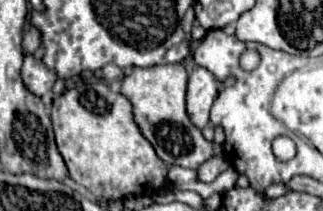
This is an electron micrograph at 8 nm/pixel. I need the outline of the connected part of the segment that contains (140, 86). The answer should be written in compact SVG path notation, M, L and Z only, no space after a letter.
M156 64L152 68L132 68L132 72L122 78L120 92L132 102L134 122L144 138L152 144L158 158L166 164L196 168L212 154L220 154L222 148L214 142L208 142L202 132L190 122L184 104L186 82L188 74L182 64Z

